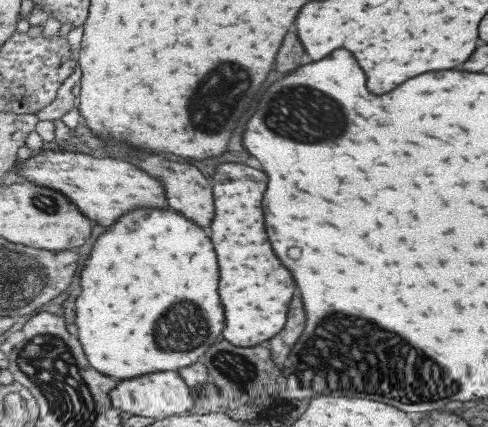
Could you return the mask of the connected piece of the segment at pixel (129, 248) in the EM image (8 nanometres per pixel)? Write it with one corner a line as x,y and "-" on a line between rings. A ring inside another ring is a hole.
139,209
103,233
81,273
83,293
76,299
76,327
93,367
109,377
135,379
159,371
176,371
199,362
225,329
219,295
219,257
207,233
169,209

